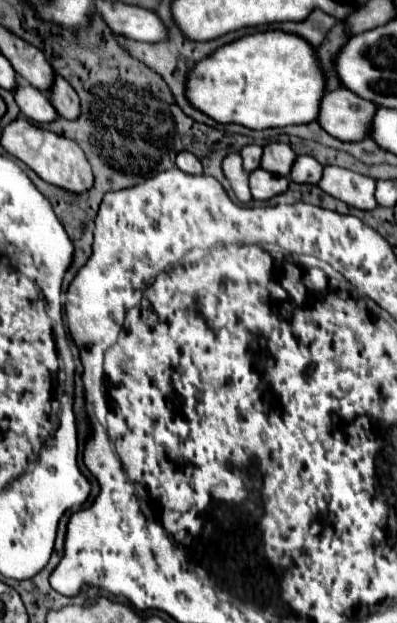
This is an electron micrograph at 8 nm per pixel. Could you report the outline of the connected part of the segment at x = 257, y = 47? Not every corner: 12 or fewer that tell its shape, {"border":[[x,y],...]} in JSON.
{"border":[[285,31],[227,43],[187,73],[213,121],[315,121],[325,77]]}

